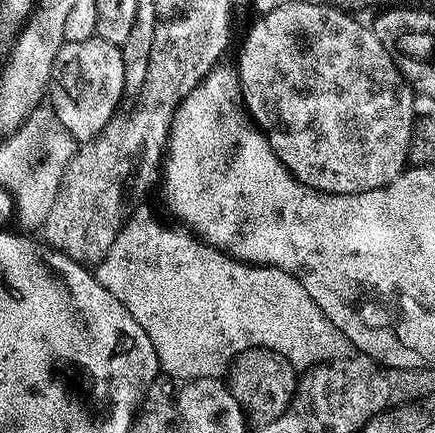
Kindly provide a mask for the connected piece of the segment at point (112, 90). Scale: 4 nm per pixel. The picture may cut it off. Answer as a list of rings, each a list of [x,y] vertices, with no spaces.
[[[96,37],[87,41],[71,41],[64,43],[55,53],[55,61],[51,65],[49,74],[48,102],[51,104],[53,114],[78,141],[91,141],[113,119],[121,103],[121,95],[126,94],[123,81],[123,57],[121,48],[111,45],[107,41]]]

